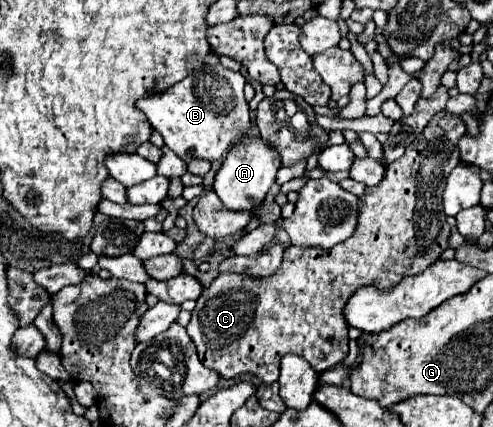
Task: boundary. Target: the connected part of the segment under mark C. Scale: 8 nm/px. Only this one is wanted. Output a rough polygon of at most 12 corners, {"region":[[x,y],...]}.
{"region":[[432,117],[330,251],[222,273],[188,323],[200,361],[278,381],[286,353],[348,355],[358,287],[448,249],[458,141]]}

